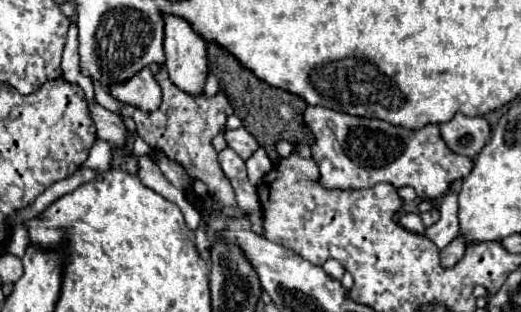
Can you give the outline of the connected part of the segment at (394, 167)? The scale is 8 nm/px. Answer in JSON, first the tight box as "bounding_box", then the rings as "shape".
{"bounding_box":[304,107,472,201],"shape":[[[308,107],[304,111],[304,121],[316,137],[312,145],[312,155],[320,167],[320,183],[328,189],[366,189],[376,183],[390,183],[394,187],[412,187],[420,199],[436,201],[450,191],[450,185],[456,179],[464,179],[472,171],[472,159],[466,155],[458,155],[448,149],[444,143],[438,125],[426,125],[422,129],[404,129],[390,125],[380,119],[368,117],[352,117],[344,113],[336,113],[326,107]]]}

